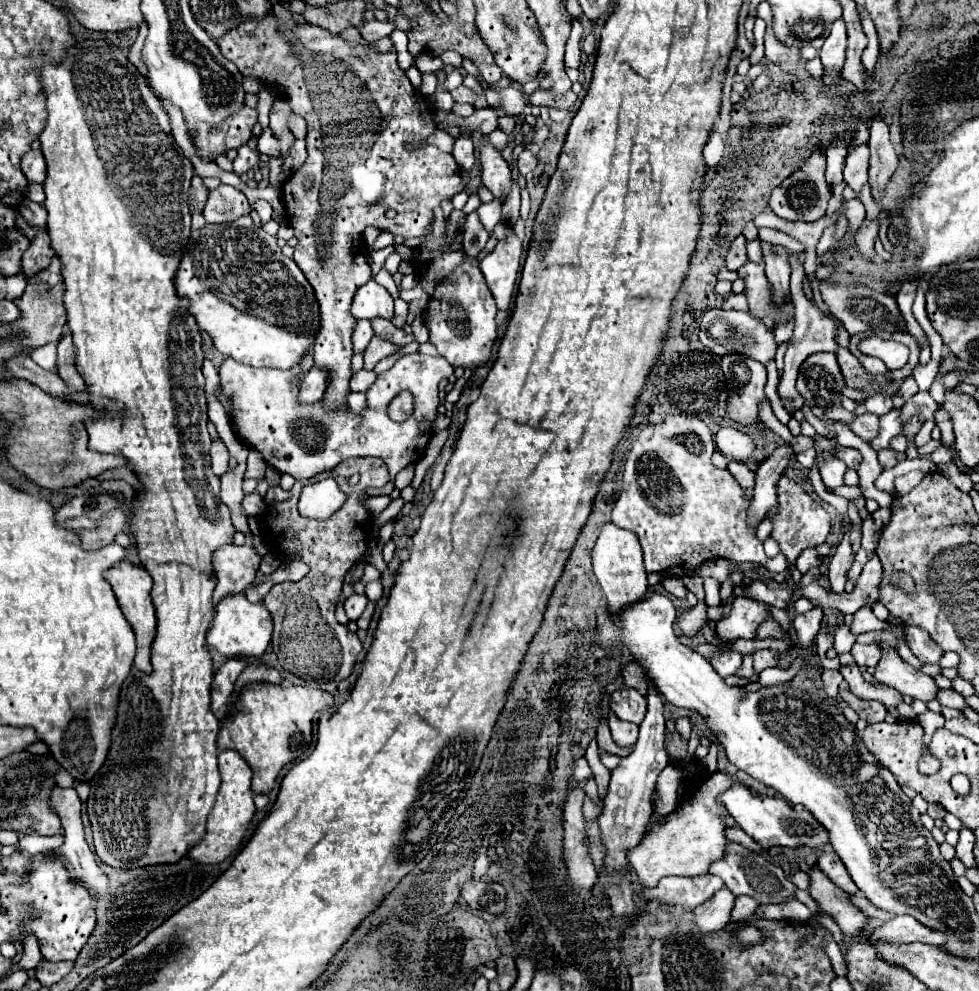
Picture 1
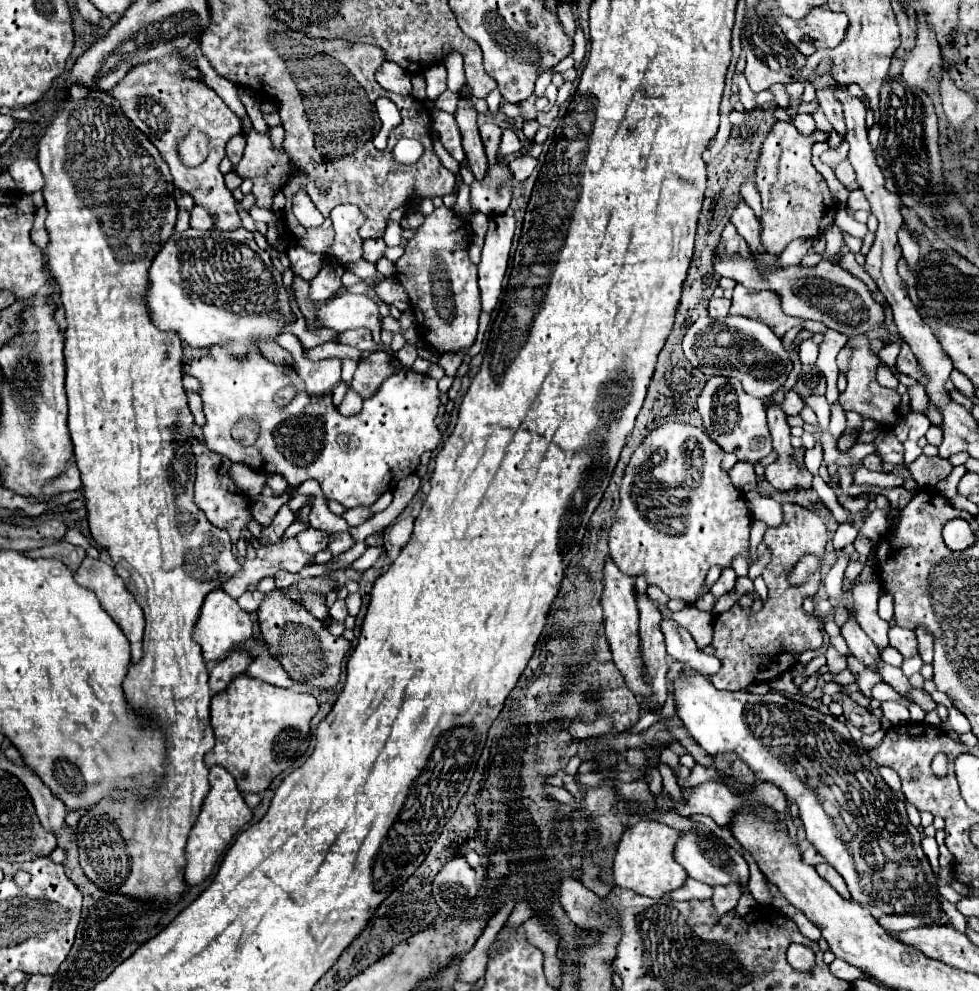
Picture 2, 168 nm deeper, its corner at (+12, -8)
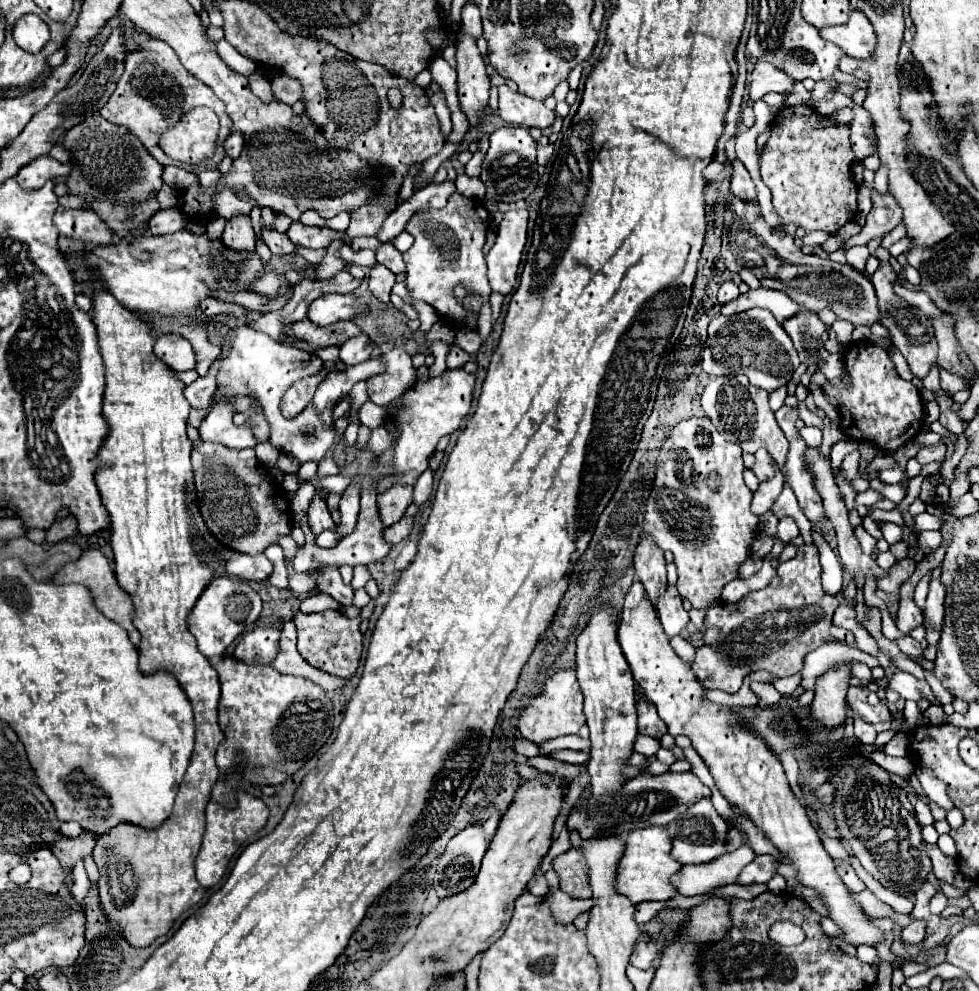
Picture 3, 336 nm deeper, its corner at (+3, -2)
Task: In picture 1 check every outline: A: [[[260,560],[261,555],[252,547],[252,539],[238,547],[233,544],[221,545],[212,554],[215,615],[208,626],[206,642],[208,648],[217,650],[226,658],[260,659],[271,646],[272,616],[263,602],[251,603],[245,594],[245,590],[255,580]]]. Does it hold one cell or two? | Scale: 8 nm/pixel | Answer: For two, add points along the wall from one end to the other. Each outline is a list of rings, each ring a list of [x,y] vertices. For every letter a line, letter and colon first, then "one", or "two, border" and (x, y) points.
A: two, border (244, 594), (228, 594), (214, 609)

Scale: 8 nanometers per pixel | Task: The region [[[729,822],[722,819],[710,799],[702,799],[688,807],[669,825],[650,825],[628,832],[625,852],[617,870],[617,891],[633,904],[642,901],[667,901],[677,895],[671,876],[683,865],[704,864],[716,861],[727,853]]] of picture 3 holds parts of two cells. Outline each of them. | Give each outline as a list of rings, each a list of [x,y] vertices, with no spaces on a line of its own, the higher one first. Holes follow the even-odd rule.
[[[702,799],[688,807],[666,827],[673,843],[671,858],[682,865],[710,863],[727,853],[729,822],[717,814],[710,799]]]
[[[650,825],[628,832],[625,852],[617,870],[617,891],[624,894],[633,904],[642,901],[667,901],[677,895],[677,888],[671,883],[671,876],[683,867],[682,863],[671,858],[672,839],[669,830],[663,825]]]

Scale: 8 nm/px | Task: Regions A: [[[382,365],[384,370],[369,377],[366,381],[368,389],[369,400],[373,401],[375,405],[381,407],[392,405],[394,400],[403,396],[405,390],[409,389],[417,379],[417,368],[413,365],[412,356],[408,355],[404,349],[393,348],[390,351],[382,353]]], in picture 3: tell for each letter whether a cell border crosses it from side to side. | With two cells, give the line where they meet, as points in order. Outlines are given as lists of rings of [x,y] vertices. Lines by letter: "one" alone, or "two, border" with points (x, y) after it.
A: one

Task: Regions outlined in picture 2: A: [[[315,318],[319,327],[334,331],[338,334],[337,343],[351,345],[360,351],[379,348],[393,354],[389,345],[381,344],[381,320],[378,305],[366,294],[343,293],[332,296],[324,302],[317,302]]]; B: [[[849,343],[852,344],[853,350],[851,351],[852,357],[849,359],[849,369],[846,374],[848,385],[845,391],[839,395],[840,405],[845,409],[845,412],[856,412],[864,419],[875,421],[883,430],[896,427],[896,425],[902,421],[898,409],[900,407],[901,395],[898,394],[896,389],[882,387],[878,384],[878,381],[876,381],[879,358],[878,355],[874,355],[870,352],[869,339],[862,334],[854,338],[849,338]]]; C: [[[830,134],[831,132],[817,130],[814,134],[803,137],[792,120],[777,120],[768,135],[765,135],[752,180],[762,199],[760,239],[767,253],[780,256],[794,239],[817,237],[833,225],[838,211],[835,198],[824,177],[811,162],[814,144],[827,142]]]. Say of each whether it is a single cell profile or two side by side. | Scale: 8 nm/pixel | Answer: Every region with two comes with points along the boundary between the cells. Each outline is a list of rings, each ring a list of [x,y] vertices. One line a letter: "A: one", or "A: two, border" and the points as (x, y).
A: two, border (338, 334), (350, 328), (364, 327), (370, 332), (372, 339), (380, 344)
B: one
C: one

